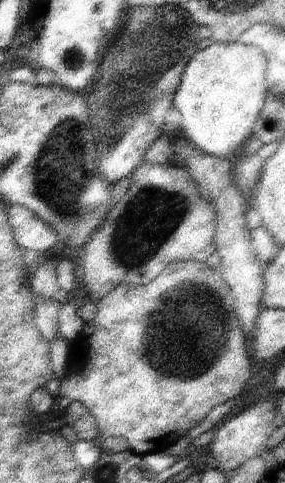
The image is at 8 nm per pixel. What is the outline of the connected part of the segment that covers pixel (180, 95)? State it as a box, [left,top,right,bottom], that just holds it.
[172,42,266,158]

